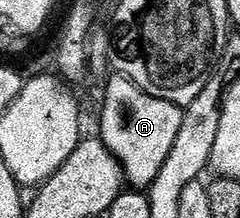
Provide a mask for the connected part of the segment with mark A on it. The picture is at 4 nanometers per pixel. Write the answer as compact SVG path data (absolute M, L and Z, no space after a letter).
M112 74L104 88L104 105L100 108L100 132L98 139L110 150L110 154L124 172L124 179L133 189L147 189L158 176L178 129L182 126L184 108L162 98L146 94L134 82L119 74Z

